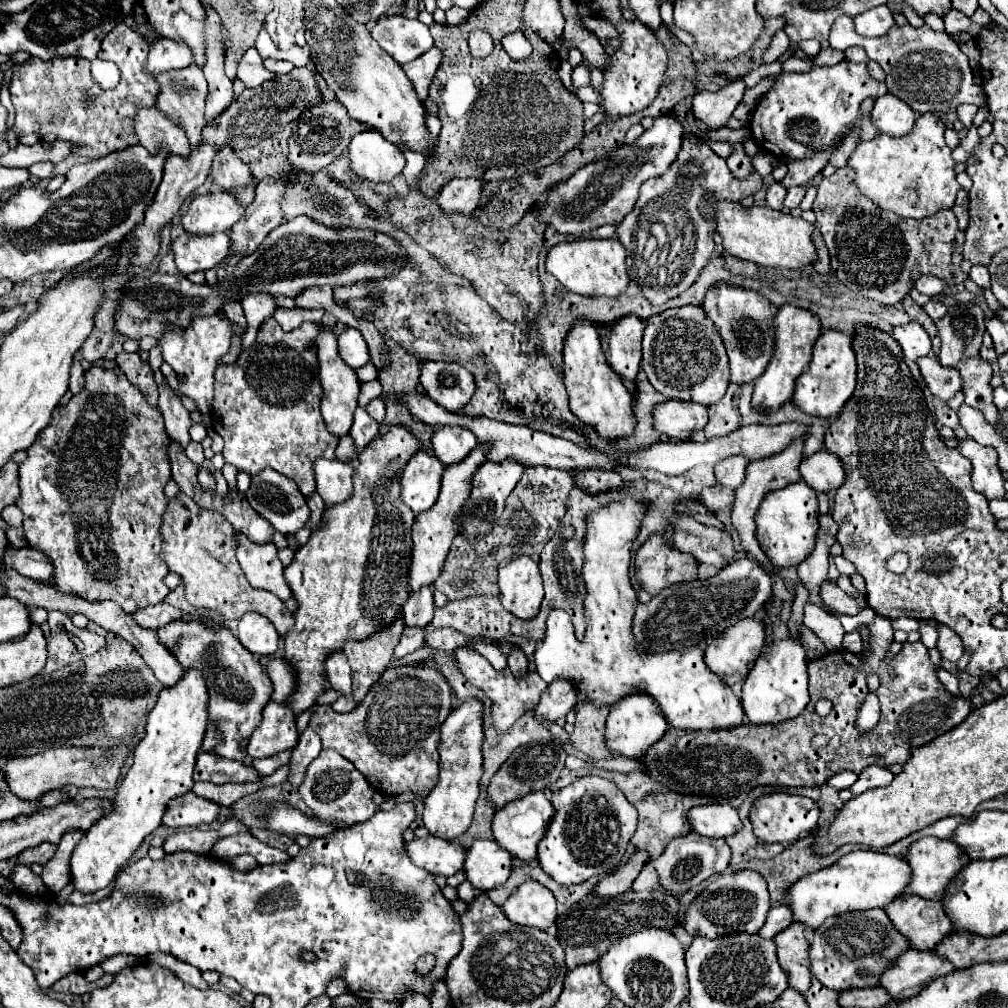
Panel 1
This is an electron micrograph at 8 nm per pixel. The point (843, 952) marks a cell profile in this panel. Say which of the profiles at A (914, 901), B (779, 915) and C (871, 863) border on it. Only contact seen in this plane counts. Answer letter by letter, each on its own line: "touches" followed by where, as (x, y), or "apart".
A: touches (895, 927)
B: apart
C: touches (848, 912)

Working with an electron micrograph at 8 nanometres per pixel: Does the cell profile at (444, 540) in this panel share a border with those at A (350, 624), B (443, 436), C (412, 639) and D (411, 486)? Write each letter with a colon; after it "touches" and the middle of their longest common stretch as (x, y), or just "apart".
A: touches (411, 554)
B: touches (464, 459)
C: apart
D: touches (438, 493)

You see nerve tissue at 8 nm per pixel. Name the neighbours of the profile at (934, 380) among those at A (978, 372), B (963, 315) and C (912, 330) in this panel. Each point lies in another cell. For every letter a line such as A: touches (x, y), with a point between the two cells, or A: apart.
A: touches (959, 377)
B: touches (944, 365)
C: touches (922, 356)

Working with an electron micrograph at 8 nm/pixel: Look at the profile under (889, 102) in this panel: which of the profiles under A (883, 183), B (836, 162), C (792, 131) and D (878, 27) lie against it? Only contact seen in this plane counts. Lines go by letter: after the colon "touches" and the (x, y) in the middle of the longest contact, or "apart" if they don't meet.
A: touches (902, 135)
B: apart
C: touches (873, 124)
D: apart

